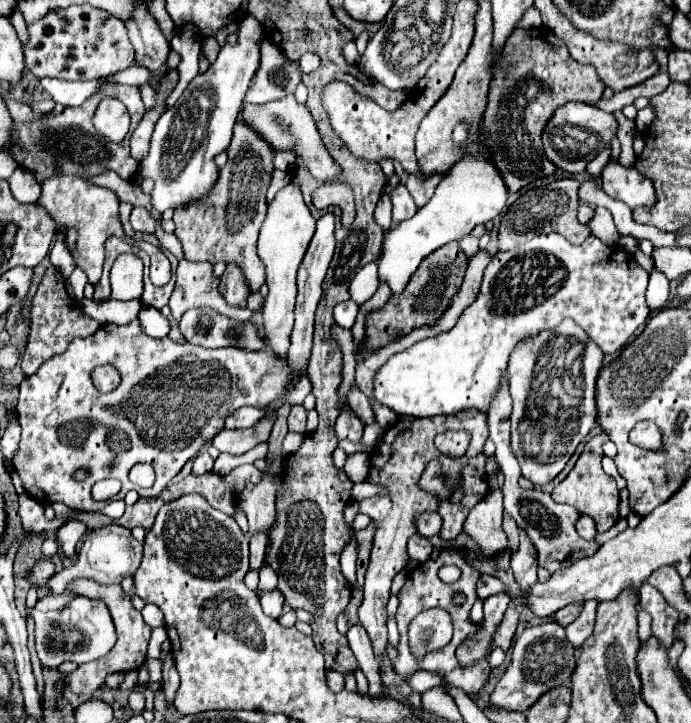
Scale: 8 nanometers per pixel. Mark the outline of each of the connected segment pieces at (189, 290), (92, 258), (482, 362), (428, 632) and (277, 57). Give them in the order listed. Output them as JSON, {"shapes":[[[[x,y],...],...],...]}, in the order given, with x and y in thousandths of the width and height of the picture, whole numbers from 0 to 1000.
{"shapes":[[[[260,361],[255,375],[255,397],[246,411],[246,427],[252,441],[258,444],[272,427],[281,425],[307,425],[327,438],[339,438],[344,444],[365,441],[368,430],[344,427],[330,422],[315,402],[318,386],[307,380],[307,364],[275,364]]],[[[72,245],[61,256],[61,272],[55,275],[67,292],[72,292],[75,303],[81,303],[81,320],[93,320],[96,339],[104,347],[104,355],[116,372],[124,375],[127,391],[139,394],[148,380],[151,364],[151,333],[159,325],[179,325],[177,308],[171,300],[171,272],[151,259],[133,256],[113,245]]],[[[808,322],[779,325],[741,347],[718,350],[700,372],[695,411],[671,427],[660,452],[648,461],[605,472],[588,485],[567,491],[544,513],[538,549],[550,560],[564,563],[573,574],[593,574],[602,580],[651,574],[671,566],[692,566],[703,571],[709,555],[721,541],[721,530],[735,505],[735,494],[750,472],[764,463],[776,463],[784,455],[799,455],[825,438],[851,461],[854,469],[863,472],[874,488],[891,488],[909,474],[915,461],[941,436],[941,425],[935,419],[935,397],[938,378],[918,361],[912,350],[906,353],[894,339],[883,342],[860,325],[854,325],[842,339],[828,339]]],[[[616,842],[593,862],[593,898],[602,911],[631,900],[654,884],[654,856],[643,842]]],[[[379,57],[379,87],[359,120],[350,145],[382,145],[411,134],[411,126],[428,126],[437,112],[437,95],[428,84],[417,84],[399,59]]]]}

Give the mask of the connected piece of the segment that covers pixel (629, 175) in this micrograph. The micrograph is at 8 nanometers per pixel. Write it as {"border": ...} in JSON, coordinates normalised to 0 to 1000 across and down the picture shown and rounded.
{"border":[[[883,220],[871,234],[871,261],[894,278],[903,278],[909,286],[944,286],[949,270],[944,250],[932,245],[920,231],[903,231],[897,223]]]}

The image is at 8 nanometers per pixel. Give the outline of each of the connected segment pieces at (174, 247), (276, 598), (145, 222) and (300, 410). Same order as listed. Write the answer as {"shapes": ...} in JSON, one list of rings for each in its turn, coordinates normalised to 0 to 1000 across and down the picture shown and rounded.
{"shapes":[[[[229,311],[229,320],[226,320],[226,328],[232,333],[232,339],[237,344],[243,344],[255,358],[266,358],[266,350],[263,350],[263,342],[260,342],[260,333],[249,325],[249,322],[237,322],[234,314]]],[[[394,817],[394,820],[382,820],[376,823],[376,837],[382,842],[382,848],[394,856],[402,856],[408,848],[408,837],[411,837],[411,826],[405,823],[405,817]]],[[[194,286],[188,297],[191,314],[198,321],[223,324],[226,320],[226,306],[208,288]]],[[[437,560],[423,563],[417,577],[417,593],[434,602],[443,602],[443,566]]]]}

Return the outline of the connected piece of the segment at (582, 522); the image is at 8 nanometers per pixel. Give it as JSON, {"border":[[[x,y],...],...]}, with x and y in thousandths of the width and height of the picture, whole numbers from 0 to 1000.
{"border":[[[839,712],[839,718],[834,721],[834,737],[836,737],[842,746],[857,748],[857,746],[860,746],[860,740],[863,740],[860,718],[857,718],[854,712]]]}

